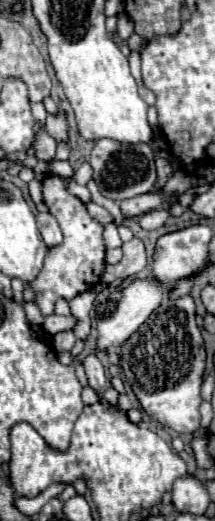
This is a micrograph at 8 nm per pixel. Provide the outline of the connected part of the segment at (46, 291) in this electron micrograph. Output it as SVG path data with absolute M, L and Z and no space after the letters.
M46 178L44 182L44 202L50 208L50 214L58 220L62 232L64 232L64 242L60 246L50 248L44 260L44 268L38 274L34 282L28 286L38 292L36 304L42 310L44 316L52 314L54 304L58 298L72 300L74 296L92 290L100 282L100 274L104 270L104 240L102 240L102 226L88 214L84 202L76 196L72 196L64 188L62 178Z

